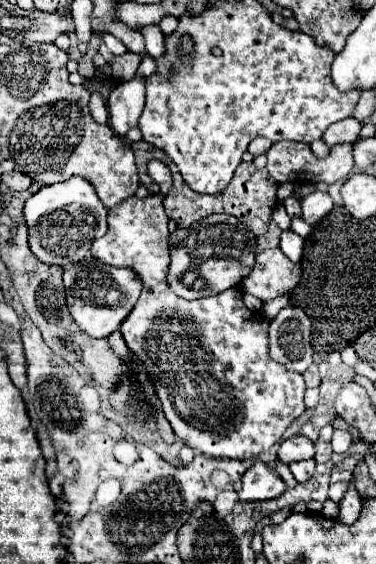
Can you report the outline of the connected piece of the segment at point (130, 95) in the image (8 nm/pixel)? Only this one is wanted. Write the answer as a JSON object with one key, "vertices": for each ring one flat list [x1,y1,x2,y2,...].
{"vertices":[[135,75,131,81,117,83,109,93,109,125,117,135,137,127,145,105,145,79]]}

